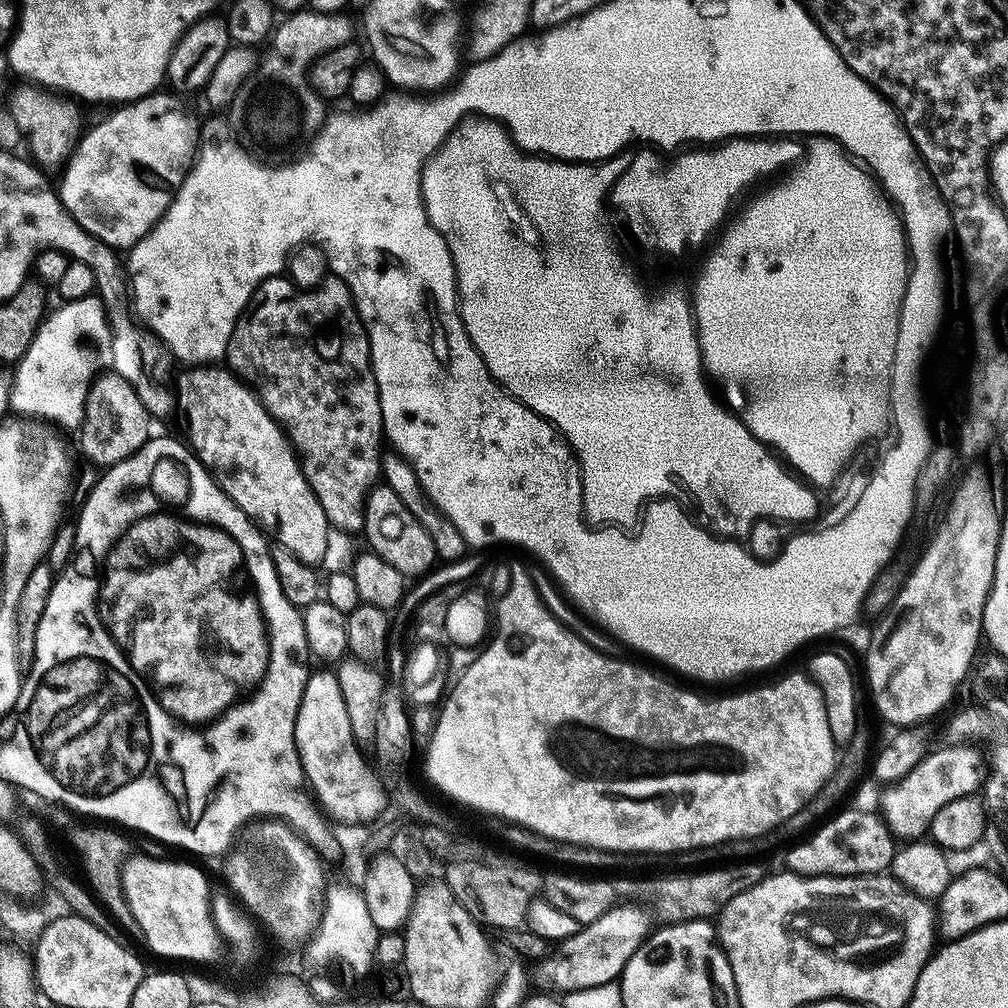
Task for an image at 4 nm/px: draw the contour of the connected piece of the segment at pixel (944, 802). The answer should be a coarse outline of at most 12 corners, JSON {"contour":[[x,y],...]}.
{"contour":[[940,746],[898,783],[879,811],[904,842],[934,814],[976,796],[986,760],[976,746]]}

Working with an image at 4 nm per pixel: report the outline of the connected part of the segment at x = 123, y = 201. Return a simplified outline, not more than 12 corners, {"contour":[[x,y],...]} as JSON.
{"contour":[[164,90],[81,135],[60,201],[130,250],[198,155]]}

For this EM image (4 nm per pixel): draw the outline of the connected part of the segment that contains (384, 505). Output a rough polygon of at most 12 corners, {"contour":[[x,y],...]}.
{"contour":[[386,486],[364,502],[367,547],[405,578],[431,572],[430,534]]}

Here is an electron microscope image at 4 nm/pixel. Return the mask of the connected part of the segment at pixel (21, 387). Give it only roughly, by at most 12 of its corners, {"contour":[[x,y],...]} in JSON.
{"contour":[[52,313],[15,365],[10,408],[76,430],[94,379],[84,336]]}

